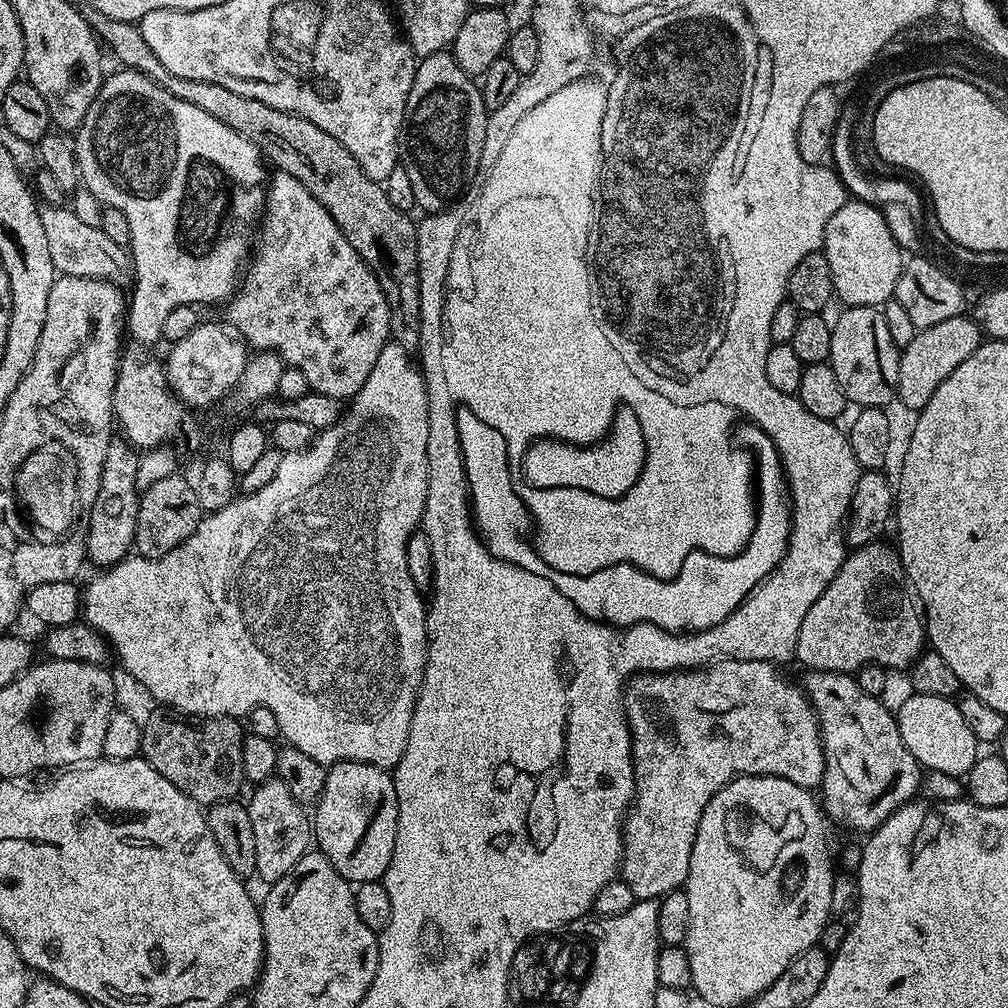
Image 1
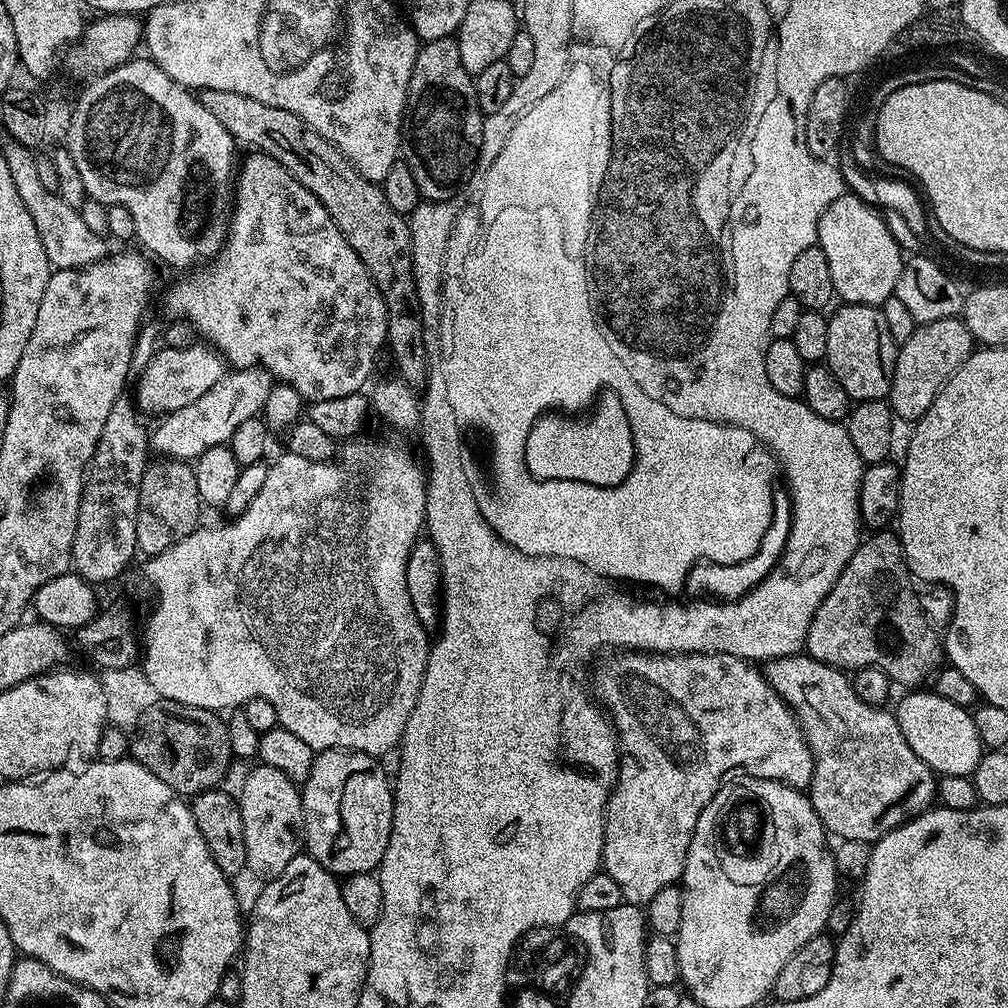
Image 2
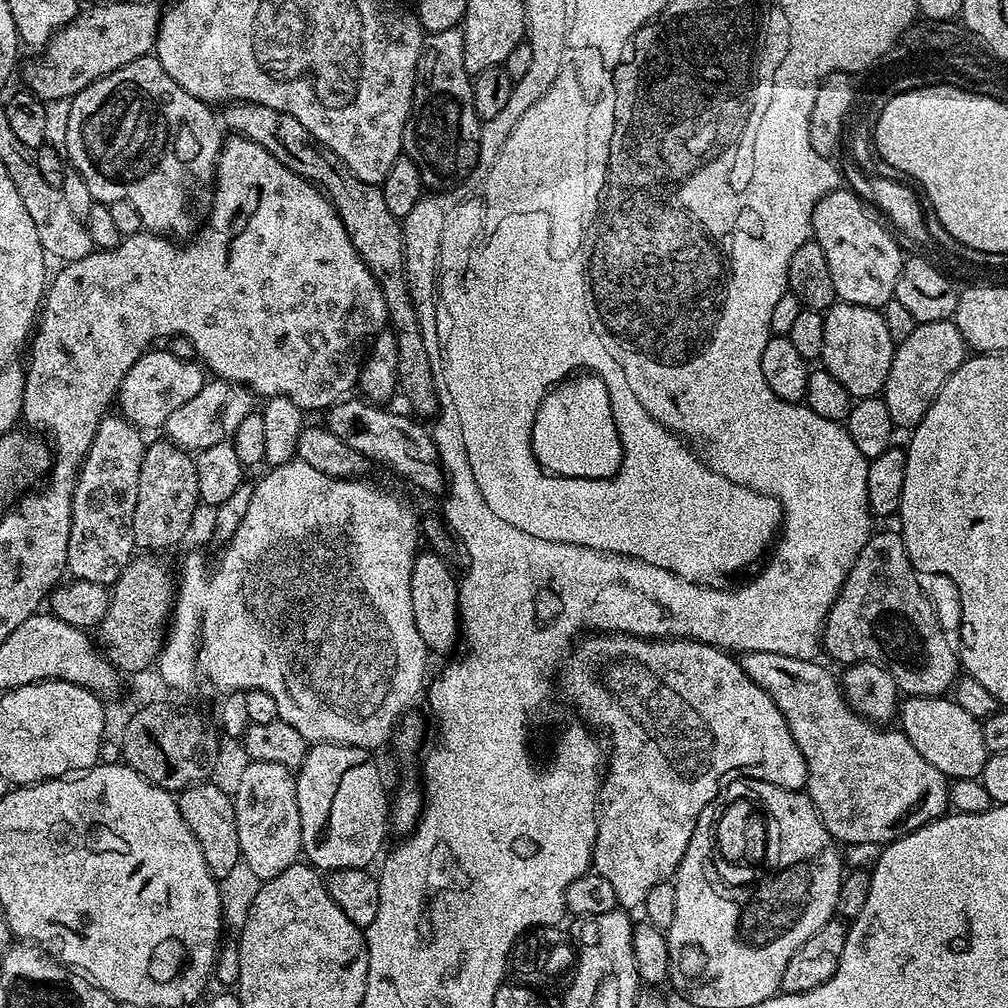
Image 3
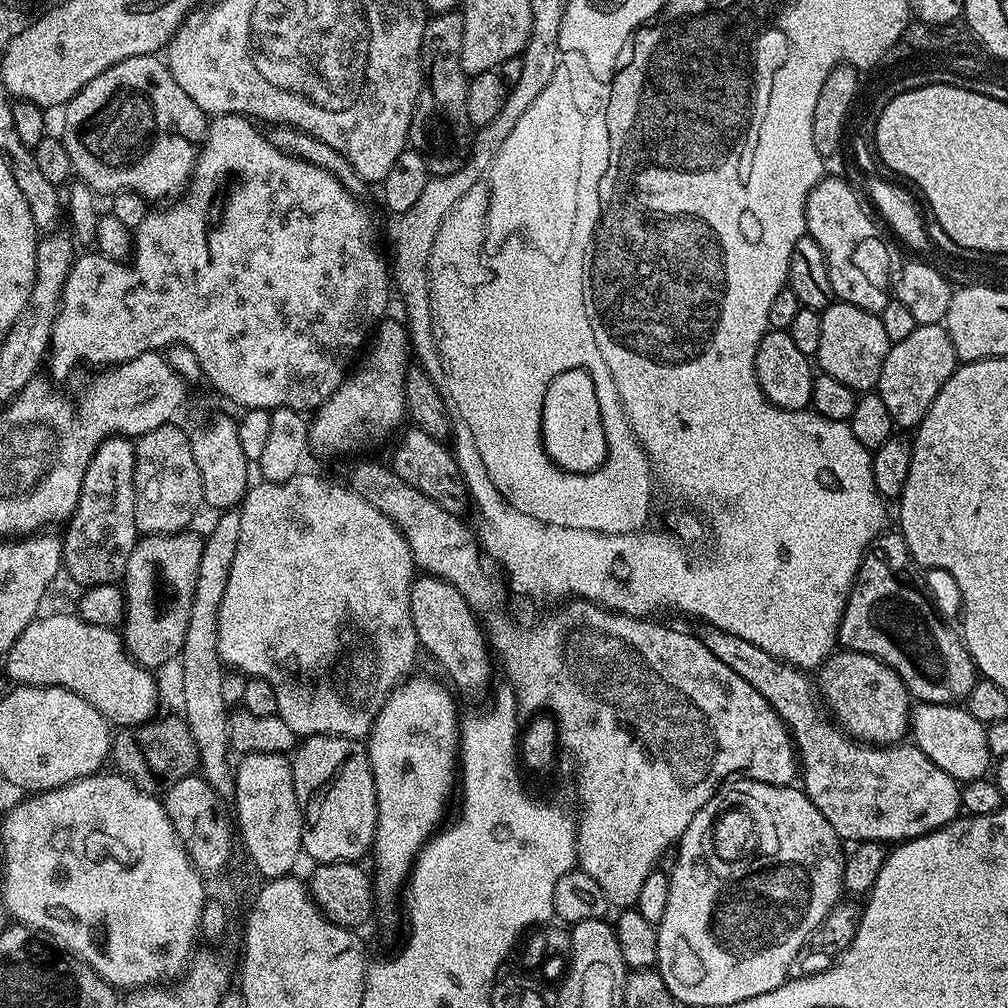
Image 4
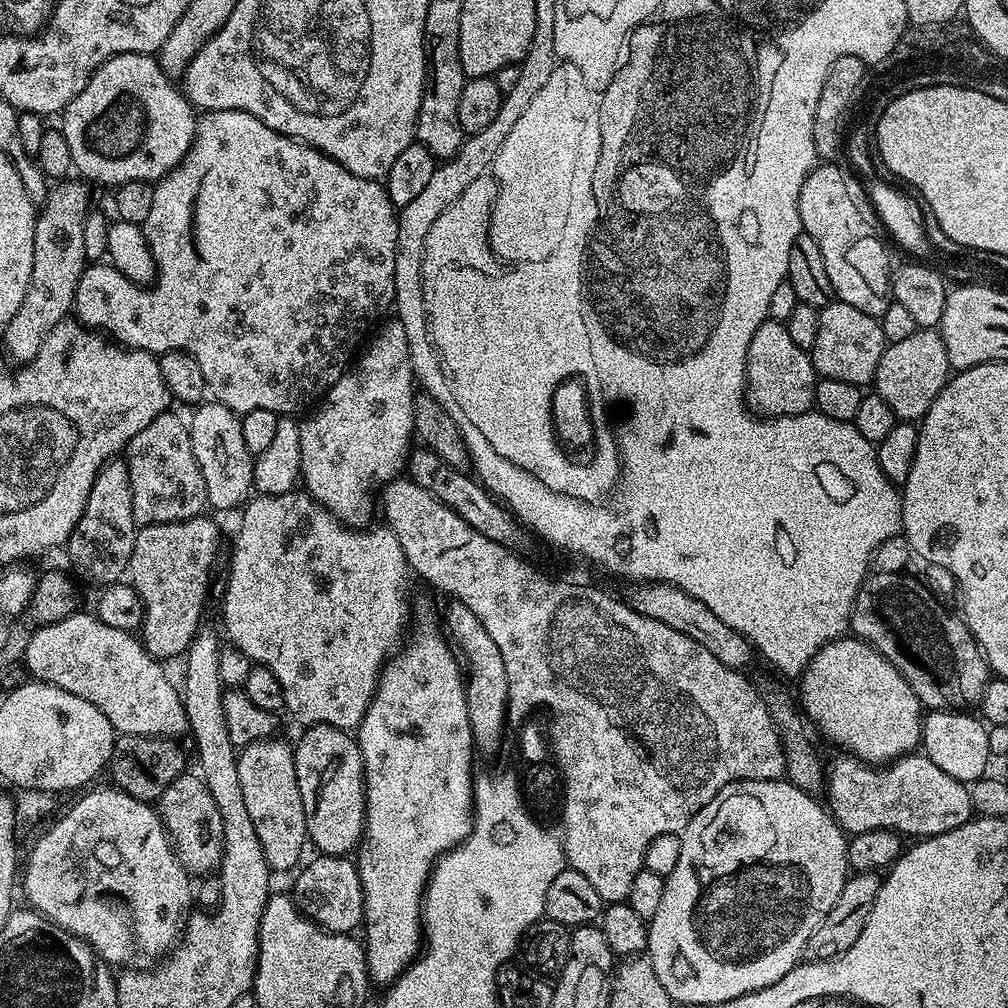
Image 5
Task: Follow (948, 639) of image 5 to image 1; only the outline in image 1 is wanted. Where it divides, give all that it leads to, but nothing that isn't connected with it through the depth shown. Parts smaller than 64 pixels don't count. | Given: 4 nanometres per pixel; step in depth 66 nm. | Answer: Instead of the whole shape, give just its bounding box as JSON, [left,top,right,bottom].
[795,543,926,674]

